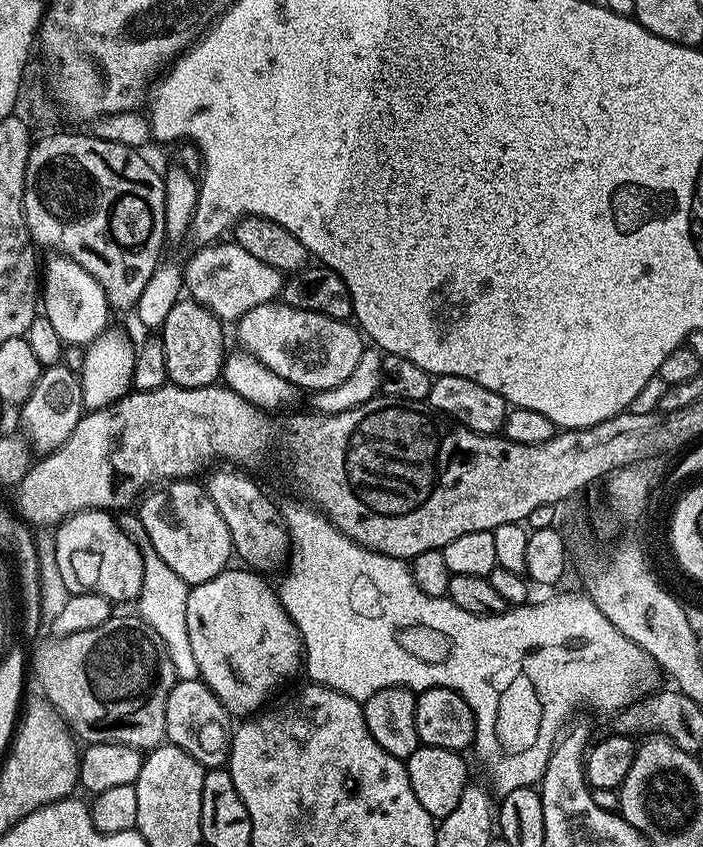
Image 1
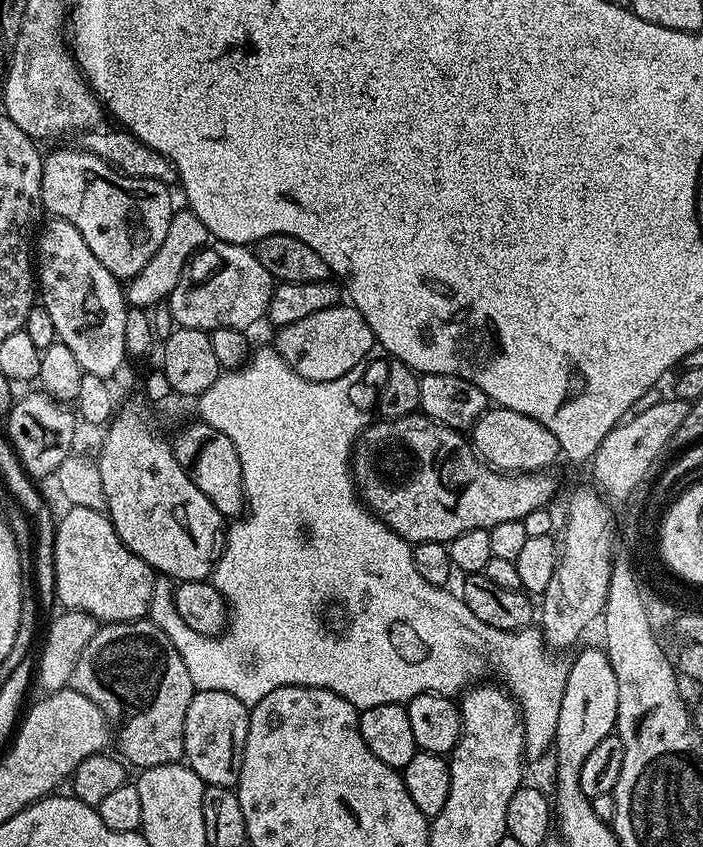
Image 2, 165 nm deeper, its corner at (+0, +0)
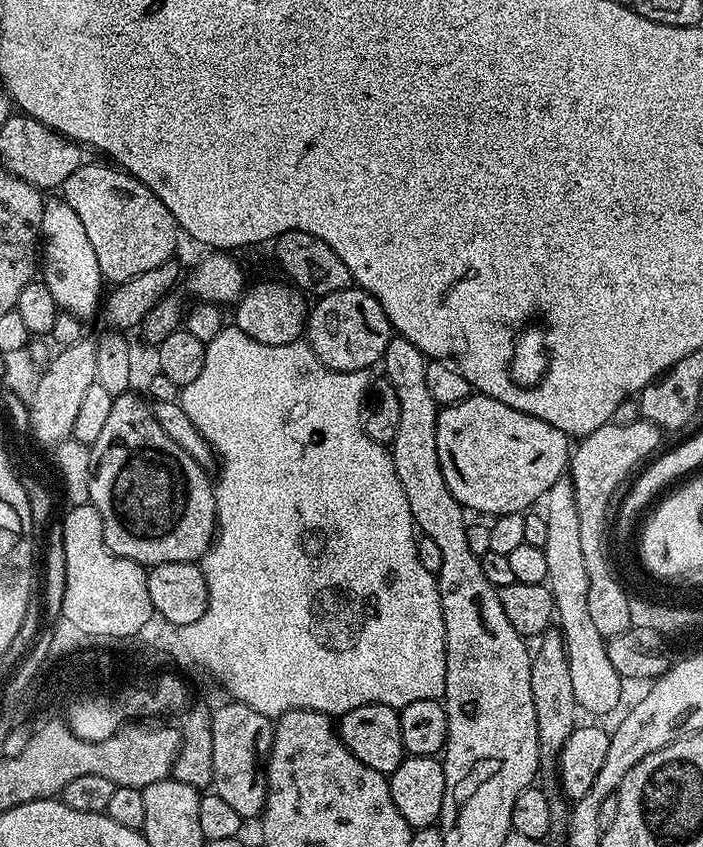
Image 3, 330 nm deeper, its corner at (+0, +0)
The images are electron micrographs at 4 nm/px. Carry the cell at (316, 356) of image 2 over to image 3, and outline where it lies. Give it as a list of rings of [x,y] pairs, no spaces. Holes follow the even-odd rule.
[[[355,286],[319,297],[311,305],[306,325],[306,343],[326,367],[339,372],[363,372],[371,369],[371,364],[379,365],[393,335],[386,310],[371,294]]]

